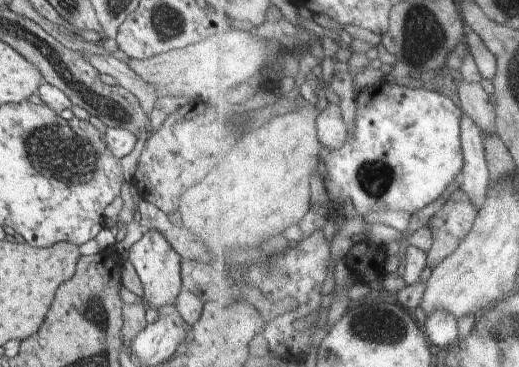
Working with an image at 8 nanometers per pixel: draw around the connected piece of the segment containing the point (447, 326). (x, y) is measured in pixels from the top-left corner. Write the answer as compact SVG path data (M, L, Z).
M446 309L428 315L425 329L431 341L439 347L453 347L461 336L459 318Z

